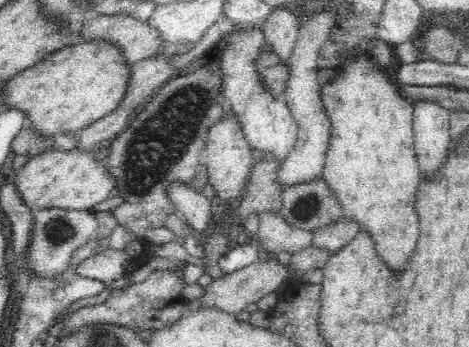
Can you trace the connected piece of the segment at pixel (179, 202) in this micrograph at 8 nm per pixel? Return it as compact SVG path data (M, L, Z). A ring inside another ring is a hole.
M171 182L166 189L166 194L170 196L170 200L176 206L178 213L186 221L190 229L194 229L196 234L208 230L208 226L212 226L210 221L211 205L215 202L209 202L202 193L197 192L191 187L190 183Z

